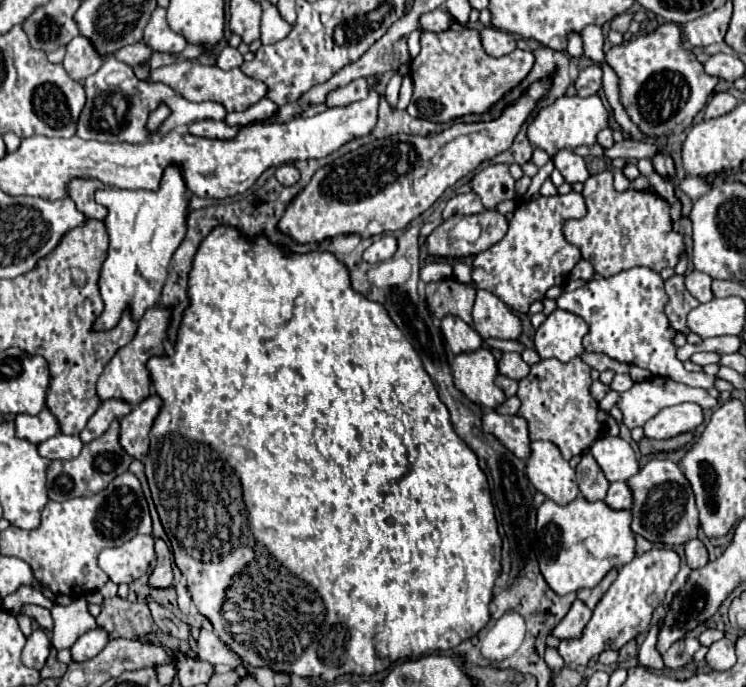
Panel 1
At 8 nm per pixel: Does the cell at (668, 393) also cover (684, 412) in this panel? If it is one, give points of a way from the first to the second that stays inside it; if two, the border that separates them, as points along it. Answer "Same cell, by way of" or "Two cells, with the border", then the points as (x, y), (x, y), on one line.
Two cells, with the border (644, 428), (645, 423), (665, 407), (691, 402), (700, 405), (701, 409), (704, 410)

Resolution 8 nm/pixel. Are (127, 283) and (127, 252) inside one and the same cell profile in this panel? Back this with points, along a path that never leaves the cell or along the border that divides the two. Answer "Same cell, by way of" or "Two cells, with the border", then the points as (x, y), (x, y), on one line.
Same cell, by way of (129, 268)

